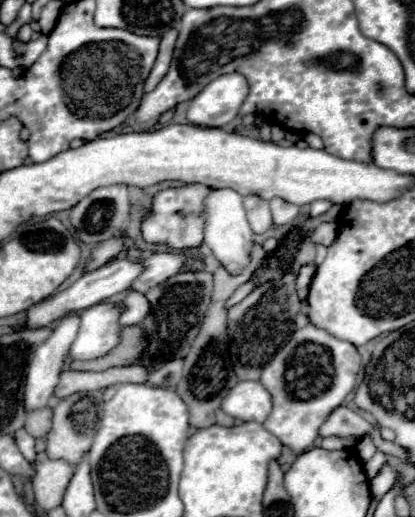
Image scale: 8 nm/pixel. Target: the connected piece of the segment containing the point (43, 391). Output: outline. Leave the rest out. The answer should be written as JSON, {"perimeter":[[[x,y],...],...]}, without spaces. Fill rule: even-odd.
{"perimeter":[[[66,316],[62,318],[52,336],[38,346],[34,360],[30,362],[28,376],[26,376],[26,388],[24,388],[24,410],[40,410],[48,404],[50,396],[54,394],[54,388],[58,384],[58,376],[64,366],[64,358],[68,354],[70,344],[76,338],[78,332],[78,316]]]}

